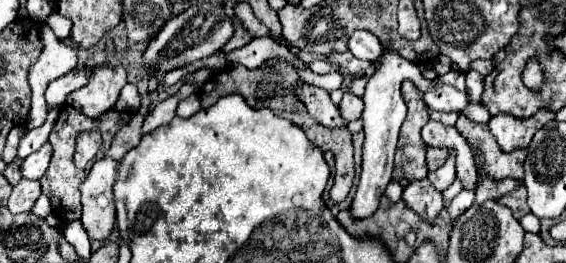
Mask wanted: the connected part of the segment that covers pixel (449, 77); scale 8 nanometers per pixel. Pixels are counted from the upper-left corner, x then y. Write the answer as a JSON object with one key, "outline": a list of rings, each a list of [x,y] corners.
{"outline":[[[385,50],[383,56],[381,56],[381,60],[383,60],[381,62],[381,68],[369,78],[367,88],[365,88],[365,94],[363,94],[365,110],[363,110],[361,120],[363,120],[363,130],[365,130],[365,144],[363,144],[363,170],[361,170],[361,180],[359,180],[357,194],[355,194],[353,206],[351,206],[351,214],[355,218],[367,218],[367,216],[371,216],[377,210],[381,192],[385,192],[387,184],[393,178],[393,168],[395,168],[393,158],[395,158],[395,152],[397,152],[399,128],[401,128],[401,124],[403,124],[407,114],[407,106],[403,98],[400,98],[401,82],[403,80],[413,80],[415,84],[419,84],[419,90],[421,92],[433,90],[439,84],[441,86],[455,86],[461,92],[467,91],[465,74],[463,72],[451,70],[451,72],[439,76],[437,80],[427,80],[427,78],[423,78],[423,74],[421,74],[421,70],[419,70],[417,64],[407,62],[405,58],[399,58],[391,50]]]}

